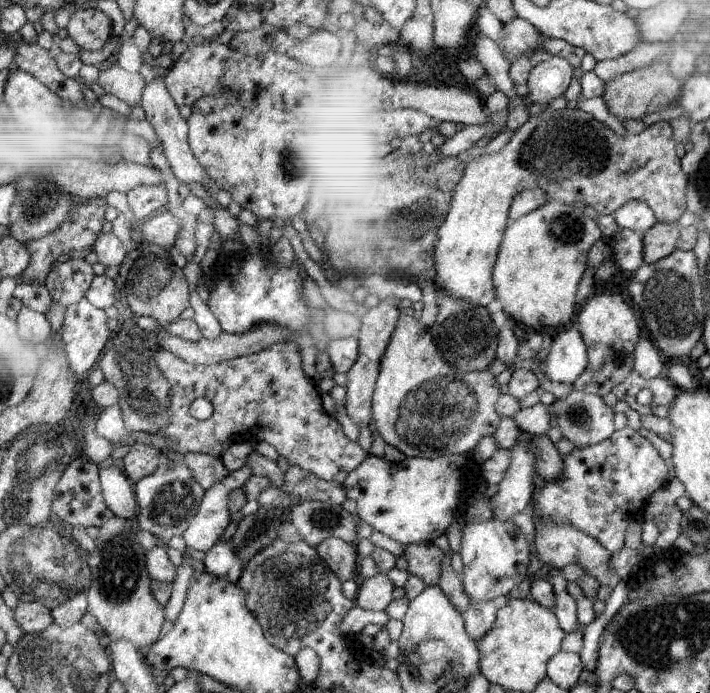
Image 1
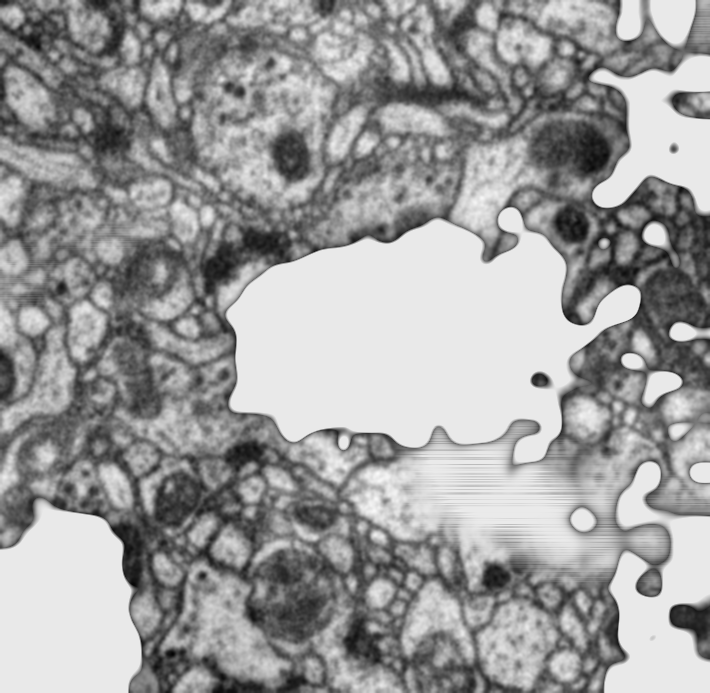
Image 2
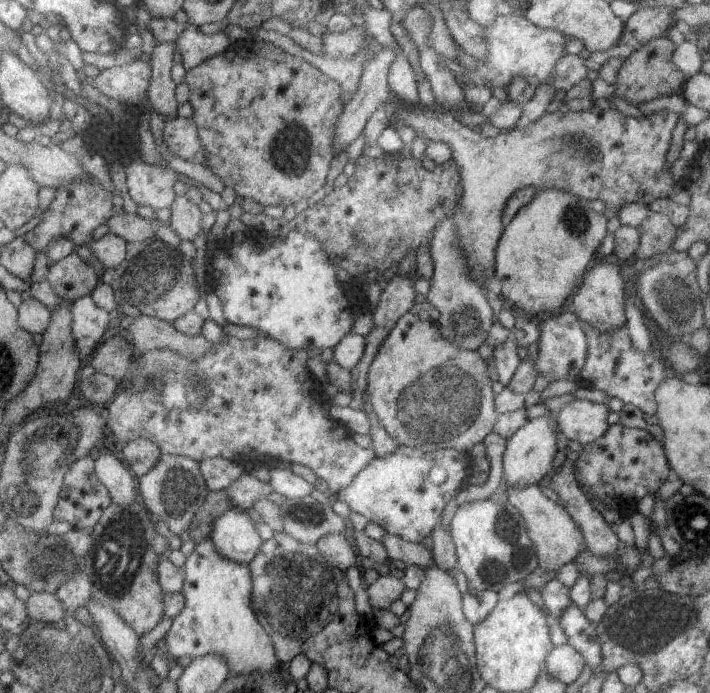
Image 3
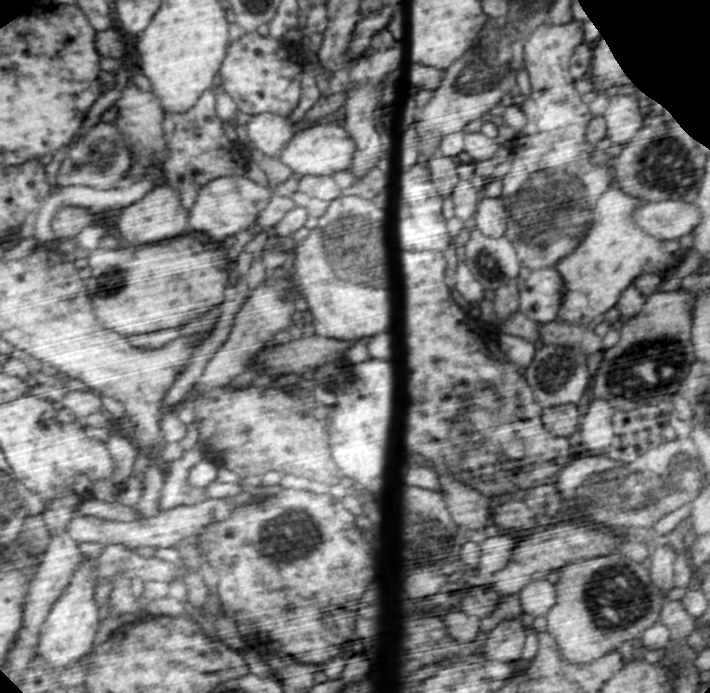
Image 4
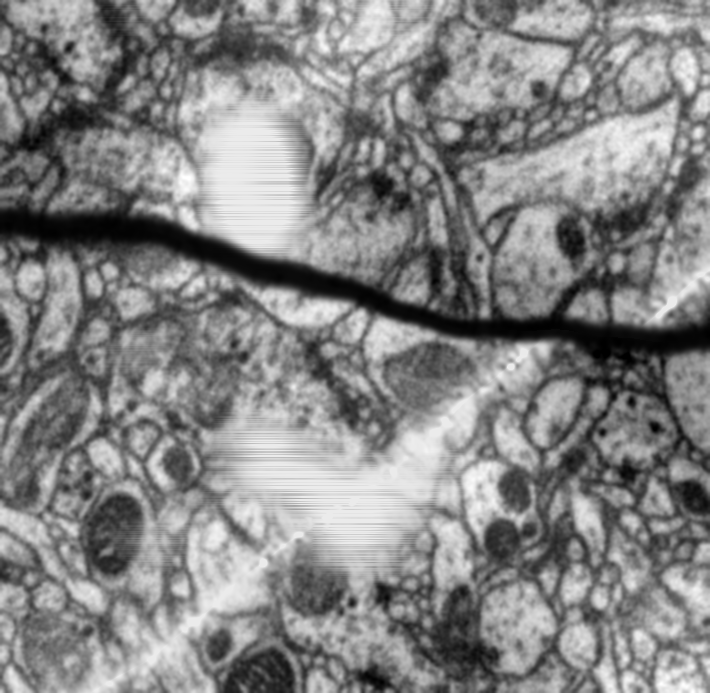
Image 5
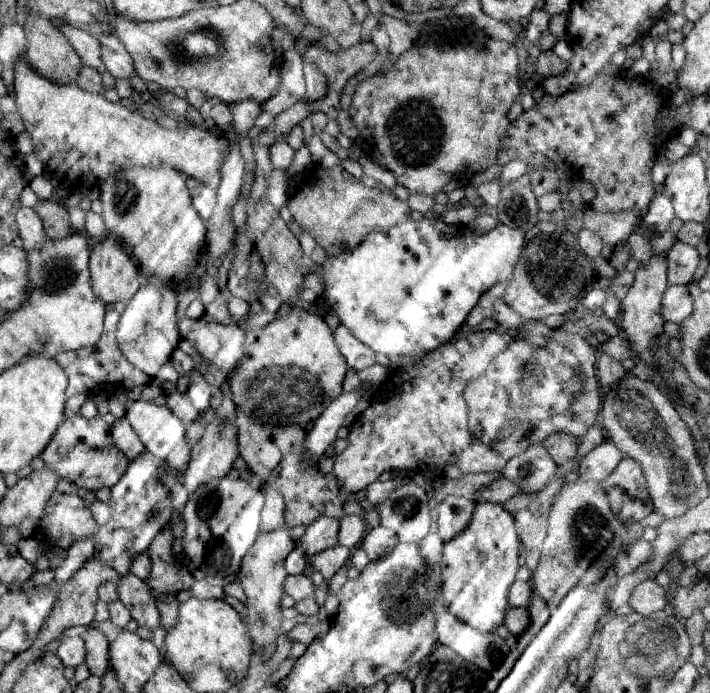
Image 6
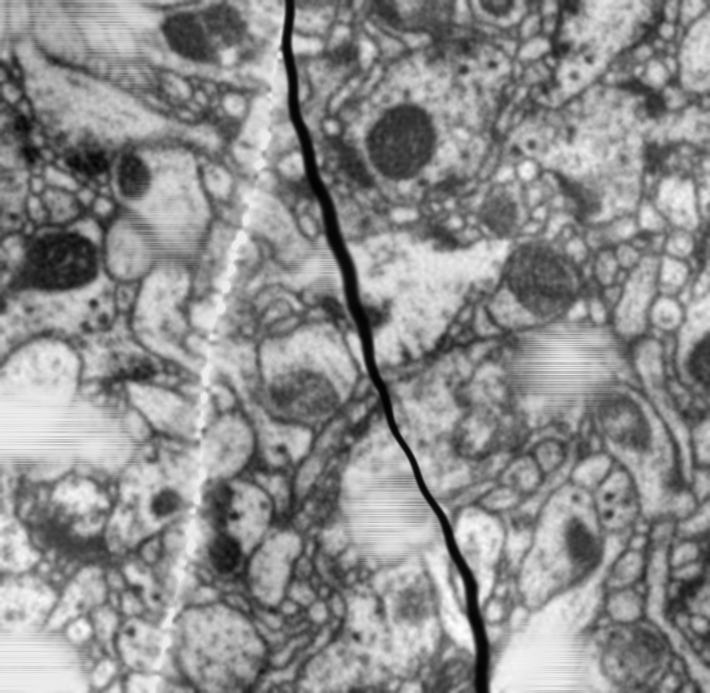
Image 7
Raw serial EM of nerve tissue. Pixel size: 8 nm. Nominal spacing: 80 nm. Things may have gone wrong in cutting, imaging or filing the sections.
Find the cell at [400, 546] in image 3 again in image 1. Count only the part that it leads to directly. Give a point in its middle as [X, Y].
[425, 560]

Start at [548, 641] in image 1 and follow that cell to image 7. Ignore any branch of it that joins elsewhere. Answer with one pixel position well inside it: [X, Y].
[221, 655]

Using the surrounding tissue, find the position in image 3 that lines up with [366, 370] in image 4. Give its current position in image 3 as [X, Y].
[352, 318]

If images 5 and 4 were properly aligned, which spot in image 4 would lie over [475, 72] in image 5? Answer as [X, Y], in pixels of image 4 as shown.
[60, 466]

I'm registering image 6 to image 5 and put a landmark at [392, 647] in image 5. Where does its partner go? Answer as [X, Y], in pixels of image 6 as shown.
[327, 666]

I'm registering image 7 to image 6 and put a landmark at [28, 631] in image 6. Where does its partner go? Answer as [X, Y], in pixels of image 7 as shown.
[39, 619]

